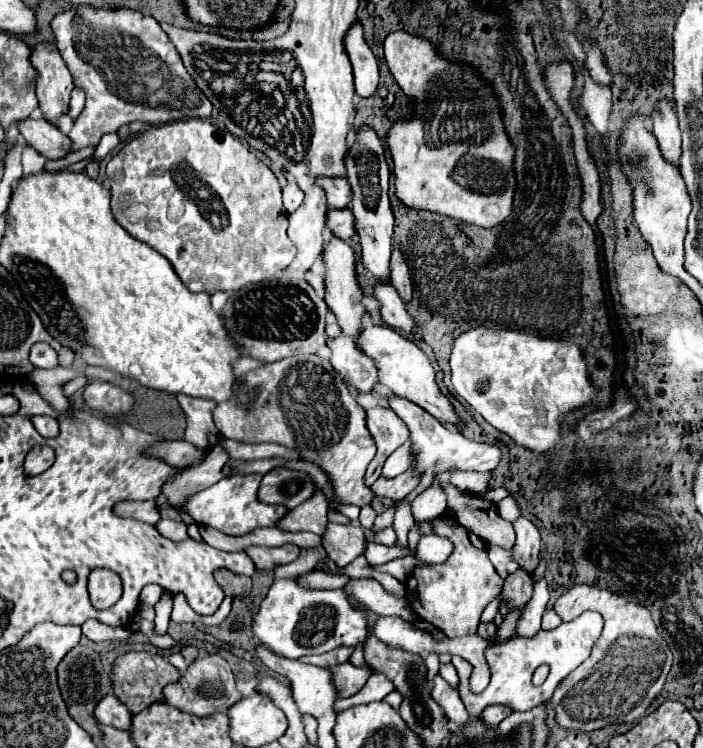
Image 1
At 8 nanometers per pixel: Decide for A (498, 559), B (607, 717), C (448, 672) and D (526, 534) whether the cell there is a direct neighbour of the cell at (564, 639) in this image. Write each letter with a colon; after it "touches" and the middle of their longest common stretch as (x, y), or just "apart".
A: apart
B: touches (591, 648)
C: touches (457, 675)
D: apart

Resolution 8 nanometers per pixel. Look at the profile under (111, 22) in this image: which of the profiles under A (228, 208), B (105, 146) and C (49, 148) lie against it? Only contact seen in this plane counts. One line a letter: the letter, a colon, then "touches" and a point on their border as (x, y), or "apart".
A: touches (179, 119)
B: touches (104, 135)
C: touches (70, 143)

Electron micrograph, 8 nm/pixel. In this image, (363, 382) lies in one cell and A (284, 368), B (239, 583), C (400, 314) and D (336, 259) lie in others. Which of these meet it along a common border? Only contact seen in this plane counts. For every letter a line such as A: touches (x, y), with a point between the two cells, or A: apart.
A: touches (341, 377)
B: apart
C: apart
D: touches (349, 337)

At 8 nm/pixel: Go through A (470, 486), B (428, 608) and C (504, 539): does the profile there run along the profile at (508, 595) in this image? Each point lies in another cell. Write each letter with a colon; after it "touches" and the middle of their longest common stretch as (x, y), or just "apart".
A: apart
B: touches (501, 588)
C: apart

